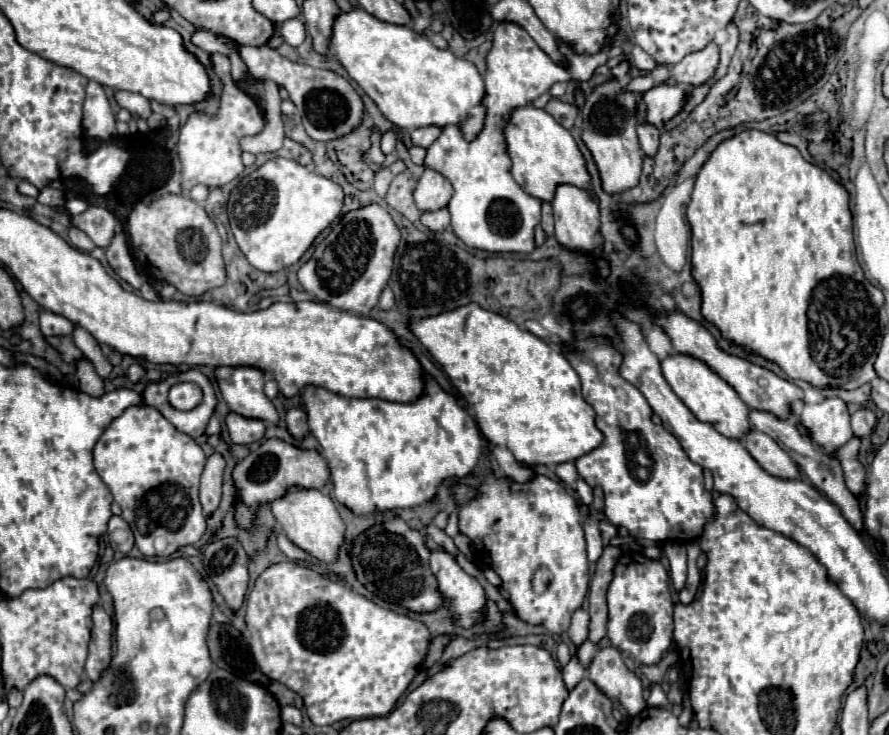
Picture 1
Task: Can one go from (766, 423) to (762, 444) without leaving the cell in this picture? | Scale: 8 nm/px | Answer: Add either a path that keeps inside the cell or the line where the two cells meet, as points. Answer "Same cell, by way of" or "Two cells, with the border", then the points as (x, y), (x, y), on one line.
Two cells, with the border (754, 428), (772, 437), (779, 444), (779, 447), (791, 456), (791, 459), (800, 467), (802, 477)

